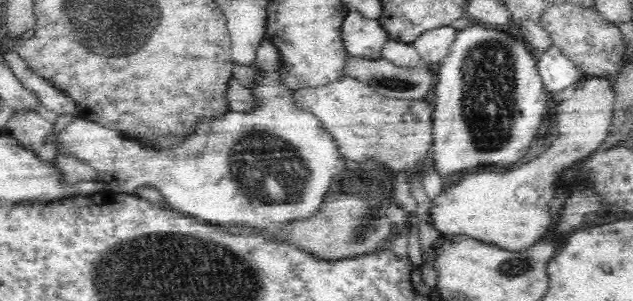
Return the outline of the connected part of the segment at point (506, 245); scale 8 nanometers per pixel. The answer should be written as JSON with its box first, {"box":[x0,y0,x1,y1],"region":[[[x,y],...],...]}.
{"box":[429,77,615,253],"region":[[[591,77],[582,79],[579,88],[573,91],[571,99],[555,104],[558,138],[553,141],[549,151],[543,153],[543,159],[535,159],[523,165],[521,169],[515,169],[509,173],[477,173],[477,175],[465,175],[457,181],[448,183],[443,193],[431,202],[429,213],[433,226],[443,235],[464,235],[515,253],[529,251],[529,247],[533,247],[541,239],[546,239],[545,237],[555,227],[556,219],[549,213],[549,204],[555,195],[555,187],[558,186],[561,173],[571,165],[591,157],[607,139],[614,117],[614,101],[615,92],[613,92],[612,82],[608,79]]]}

